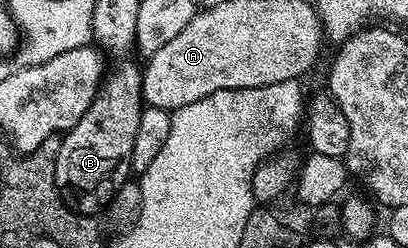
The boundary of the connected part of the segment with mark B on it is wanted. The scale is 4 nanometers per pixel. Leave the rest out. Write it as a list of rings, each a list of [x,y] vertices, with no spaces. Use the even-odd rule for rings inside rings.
[[[117,60],[111,64],[87,114],[83,114],[77,125],[60,137],[61,145],[57,148],[57,161],[54,164],[52,161],[51,175],[55,187],[70,205],[80,205],[84,209],[93,204],[100,209],[112,200],[115,186],[130,179],[131,150],[135,146],[143,107],[142,75],[142,69],[133,60]]]

